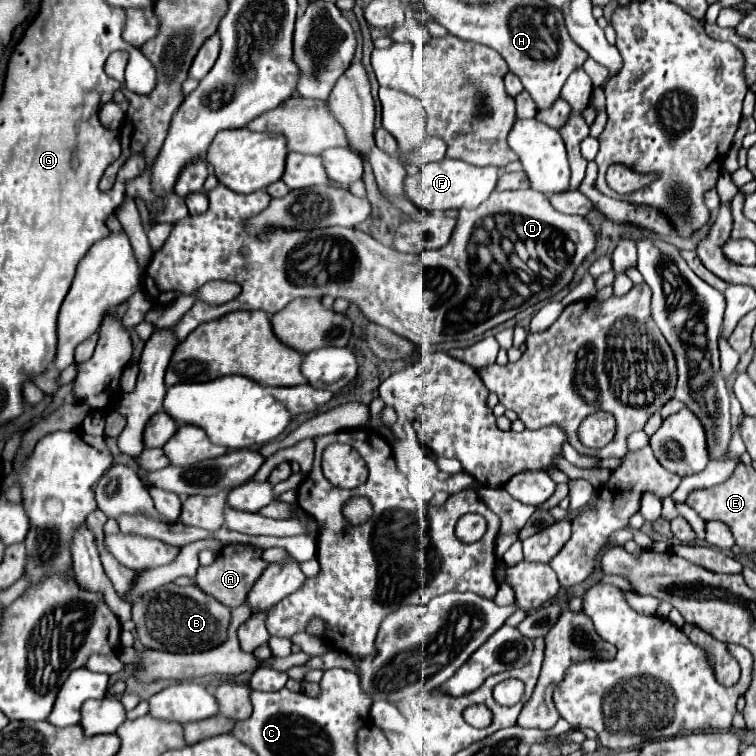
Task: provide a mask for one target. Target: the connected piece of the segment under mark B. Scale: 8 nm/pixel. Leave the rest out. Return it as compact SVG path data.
M168 584L160 590L146 592L132 606L132 620L138 630L140 642L150 650L194 654L220 646L228 638L228 626L232 620L232 608L202 592L198 586Z

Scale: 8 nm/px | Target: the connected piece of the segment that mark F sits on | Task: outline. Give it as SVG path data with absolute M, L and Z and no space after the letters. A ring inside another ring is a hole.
M444 158L440 162L430 162L422 166L420 174L406 176L406 194L408 198L422 210L444 212L444 210L460 210L460 208L476 208L480 206L496 188L500 168L496 166L472 166L462 160Z

